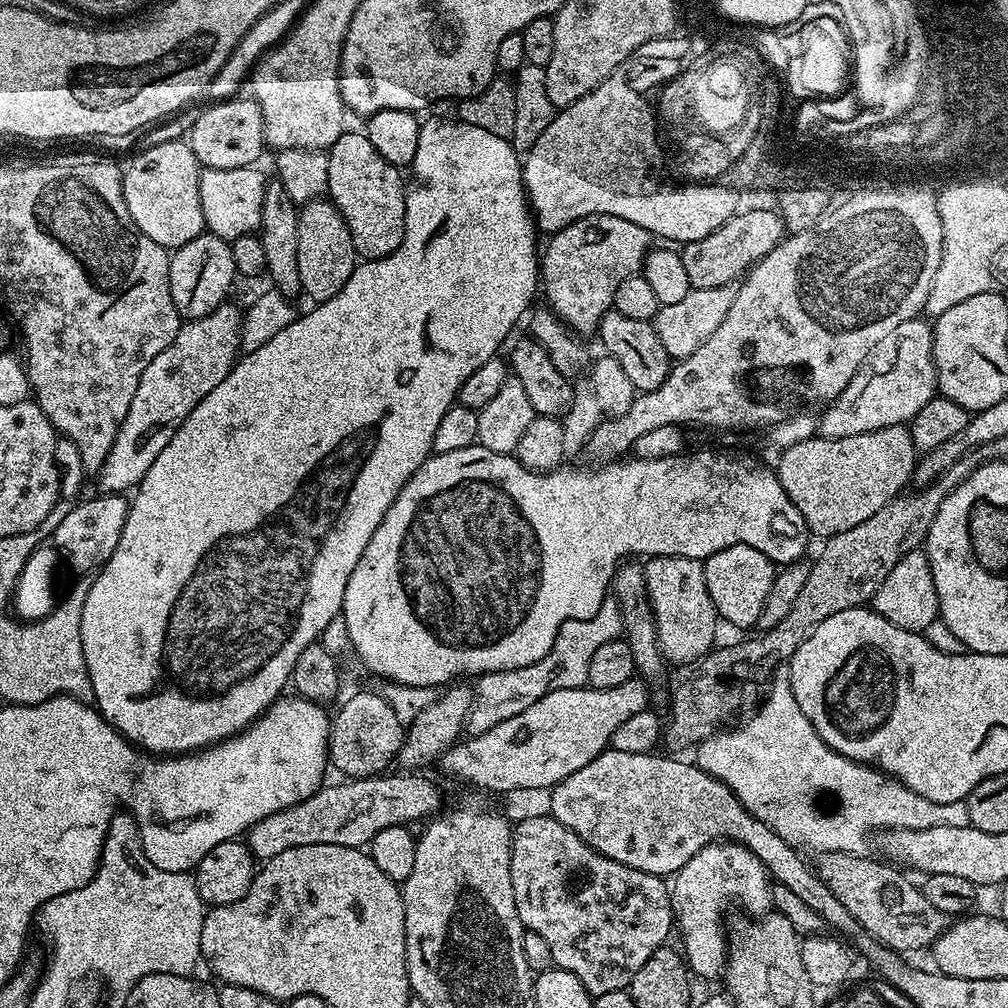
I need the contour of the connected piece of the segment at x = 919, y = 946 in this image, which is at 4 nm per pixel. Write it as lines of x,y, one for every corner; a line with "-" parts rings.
825,852
817,860
820,861
815,861
815,871
820,880
830,886
830,894
854,914
865,932
887,948
901,954
920,952
923,948
925,951
948,929
950,917
942,914
942,910
934,910
934,906
926,902
923,891
917,885
915,888
899,867
854,852

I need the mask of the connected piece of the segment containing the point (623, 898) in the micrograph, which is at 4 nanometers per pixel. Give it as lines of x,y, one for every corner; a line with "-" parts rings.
551,814
528,816
513,827
510,878
518,918
525,929
539,934
550,945
553,965
574,974
593,998
610,994
610,990
627,989
646,958
654,950
665,947
669,943
668,935
671,932
673,935
672,893
661,877
634,870
595,852
574,830
562,826

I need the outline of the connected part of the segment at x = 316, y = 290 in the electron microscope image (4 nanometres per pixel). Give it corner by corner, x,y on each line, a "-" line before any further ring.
311,200
298,208
298,278
300,291
312,302
329,300
346,286
350,274
355,270
358,257
354,250
354,238
342,218
342,214
331,200

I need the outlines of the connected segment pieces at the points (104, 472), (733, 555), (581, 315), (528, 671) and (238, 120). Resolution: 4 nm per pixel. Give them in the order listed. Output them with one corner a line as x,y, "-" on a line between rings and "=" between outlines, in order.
225,302
202,318
184,320
178,334
174,334
174,342
170,342
170,346
166,346
166,350
142,370
130,410
126,410
114,446
110,446
110,454
106,454
106,462
100,467
101,493
124,494
127,488
135,489
146,470
154,466
154,458
166,450
166,442
174,438
178,426
186,422
190,410
194,410
194,406
198,406
198,402
202,402
202,398
226,378
241,351
241,319
241,309
236,309
232,302
=
735,544
726,550
718,550
718,554
703,561
706,574
706,590
710,590
710,598
716,607
716,615
721,621
733,624
736,628
752,628
758,622
758,614
762,614
762,606
766,606
766,594
770,594
770,586
778,571
762,550
754,550
754,546
=
614,214
578,218
562,231
551,233
547,240
539,261
542,296
544,292
547,307
577,334
599,329
600,320
612,308
614,290
627,276
643,269
644,257
654,244
652,233
626,222
626,218
614,218
=
605,598
598,614
585,620
567,620
562,625
546,658
530,666
522,666
518,670
485,672
474,684
472,711
468,714
467,731
474,736
482,734
498,726
498,722
514,718
514,714
522,714
526,706
534,706
534,702
538,702
538,698
542,698
547,692
585,687
588,684
590,658
594,658
594,650
598,650
602,642
617,639
623,631
624,623
618,602
615,598
=
227,98
213,103
213,108
206,109
193,122
192,129
189,130
188,136
186,135
186,142
190,150
194,150
194,158
198,158
201,169
251,168
257,163
256,159
266,152
262,110
251,98
238,99

